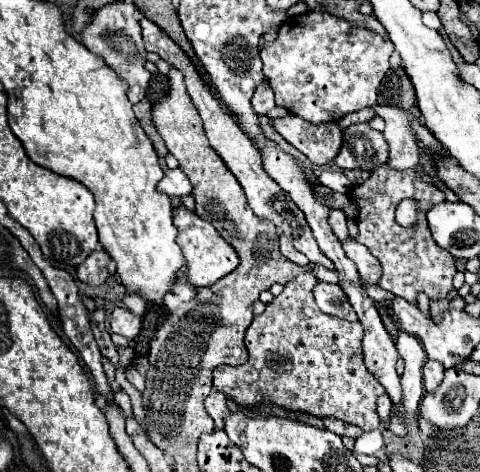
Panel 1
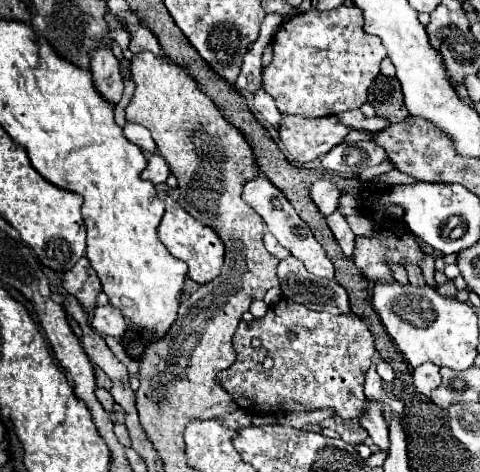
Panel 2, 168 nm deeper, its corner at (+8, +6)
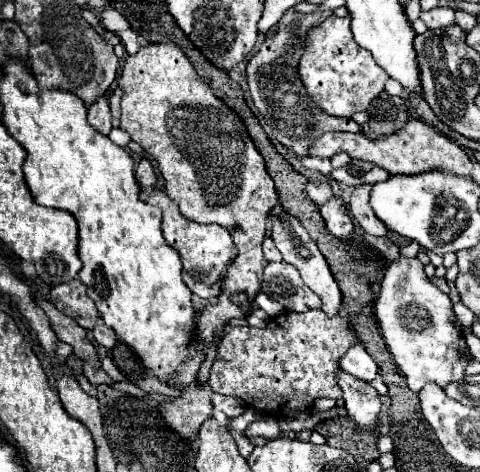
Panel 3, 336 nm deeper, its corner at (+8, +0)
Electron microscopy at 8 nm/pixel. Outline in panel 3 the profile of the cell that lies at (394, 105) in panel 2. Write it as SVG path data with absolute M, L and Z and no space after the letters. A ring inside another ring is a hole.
M386 92L378 96L366 112L370 118L362 126L362 132L364 136L372 136L370 140L376 140L376 136L388 136L392 132L398 132L408 120L404 100L400 96L390 96Z

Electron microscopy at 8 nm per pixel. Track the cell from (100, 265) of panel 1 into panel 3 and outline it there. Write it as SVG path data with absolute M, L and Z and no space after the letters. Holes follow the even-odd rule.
M74 278L50 290L50 302L66 316L74 318L84 330L92 330L98 322L98 310L86 296L86 286Z

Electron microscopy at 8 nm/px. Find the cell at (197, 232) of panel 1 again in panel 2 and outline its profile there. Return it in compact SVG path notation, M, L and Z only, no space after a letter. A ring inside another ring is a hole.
M170 196L166 198L166 212L158 226L158 238L170 250L172 256L176 256L188 264L188 278L192 278L194 282L206 284L220 274L222 264L224 264L222 240L216 236L216 232L210 226L194 220L186 210L182 210L180 204Z

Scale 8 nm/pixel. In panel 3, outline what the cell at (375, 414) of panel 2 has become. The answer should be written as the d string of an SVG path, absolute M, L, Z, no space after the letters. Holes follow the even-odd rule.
M344 370L336 372L336 380L340 382L340 388L344 392L348 416L366 430L372 430L374 426L378 426L378 412L380 412L378 392L368 382Z

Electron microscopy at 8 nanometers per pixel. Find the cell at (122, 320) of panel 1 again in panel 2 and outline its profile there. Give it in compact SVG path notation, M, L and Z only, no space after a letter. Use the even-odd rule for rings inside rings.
M112 304L106 306L98 306L94 312L94 320L92 320L92 328L98 334L104 336L114 336L120 338L126 332L126 318L120 314L120 310L116 310Z

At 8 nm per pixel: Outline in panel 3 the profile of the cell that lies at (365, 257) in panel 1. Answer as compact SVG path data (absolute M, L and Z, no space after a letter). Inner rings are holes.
M332 196L332 200L326 200L326 202L320 206L320 214L322 214L324 222L326 222L326 228L328 228L334 236L346 240L346 238L352 234L352 230L354 230L352 220L350 220L350 216L348 216L348 212L346 212L344 200L340 200L338 196Z

